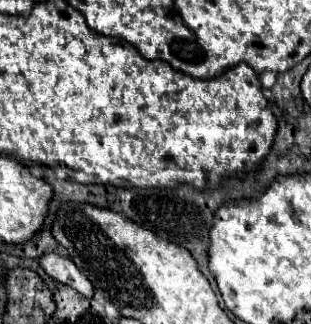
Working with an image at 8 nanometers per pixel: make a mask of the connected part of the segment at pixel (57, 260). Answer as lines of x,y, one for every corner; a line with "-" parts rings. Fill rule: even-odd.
56,252
52,254
44,254
40,260
40,266
44,268
44,272
58,280
60,284
66,284
70,288
74,288
78,294
82,294
84,298
92,298
94,296
94,286
90,284
90,280
74,266
74,262
70,258
64,258

